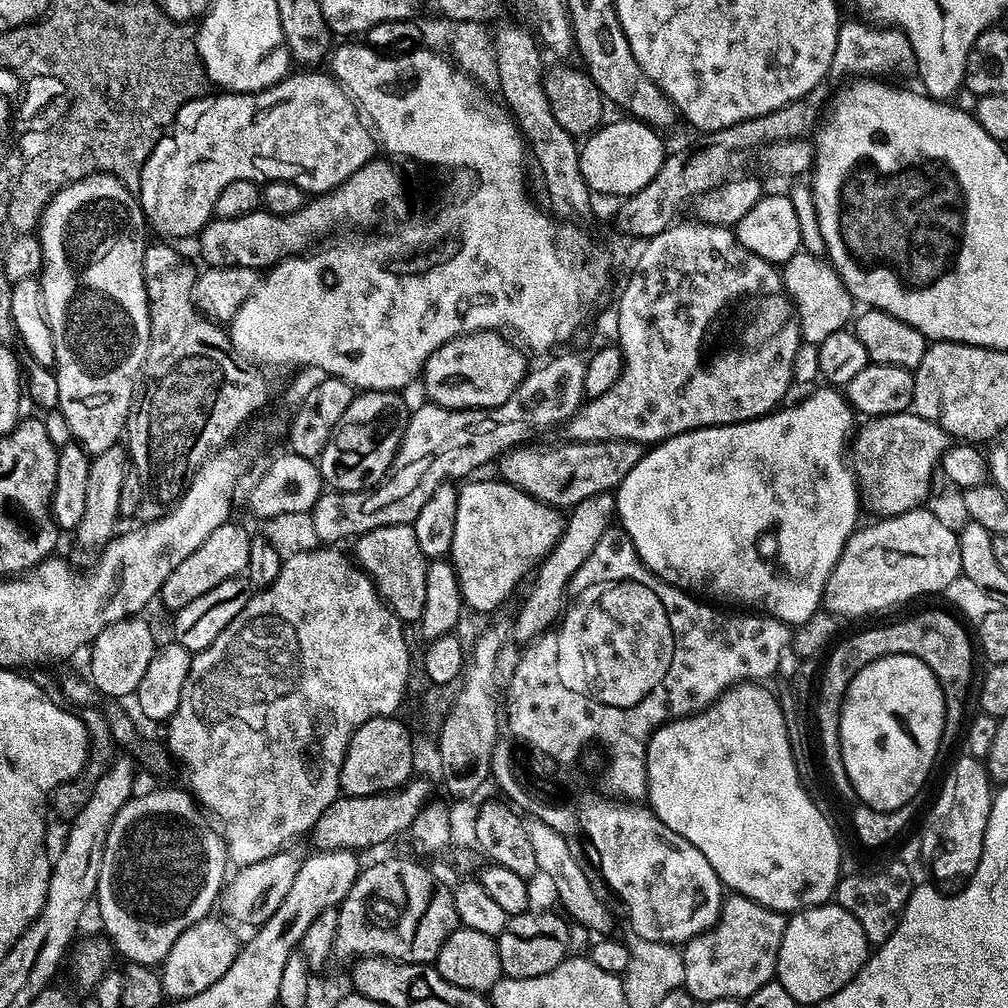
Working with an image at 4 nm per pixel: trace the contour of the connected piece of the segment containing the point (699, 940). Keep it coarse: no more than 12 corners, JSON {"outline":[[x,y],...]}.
{"outline":[[745,896],[683,945],[697,1002],[774,979],[786,923]]}

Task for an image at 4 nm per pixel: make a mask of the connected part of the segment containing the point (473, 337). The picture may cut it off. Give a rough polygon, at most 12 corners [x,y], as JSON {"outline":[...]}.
{"outline":[[471,332],[424,364],[443,408],[502,406],[530,363],[507,335]]}

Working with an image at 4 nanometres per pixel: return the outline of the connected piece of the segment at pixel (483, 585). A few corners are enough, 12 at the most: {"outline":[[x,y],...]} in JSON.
{"outline":[[504,483],[458,488],[450,563],[492,612],[559,542],[561,509]]}

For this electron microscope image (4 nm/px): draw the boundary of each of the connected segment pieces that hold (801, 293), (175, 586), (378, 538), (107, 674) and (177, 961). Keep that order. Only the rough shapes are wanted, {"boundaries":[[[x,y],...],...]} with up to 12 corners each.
{"boundaries":[[[823,255],[783,265],[803,343],[820,345],[853,319],[854,301]],[[218,526],[162,582],[165,609],[248,571],[253,533]],[[412,524],[355,537],[354,559],[401,621],[426,606]],[[143,615],[98,633],[87,675],[104,698],[131,697],[157,647]],[[209,914],[178,934],[159,969],[169,1001],[214,986],[236,936]]]}

